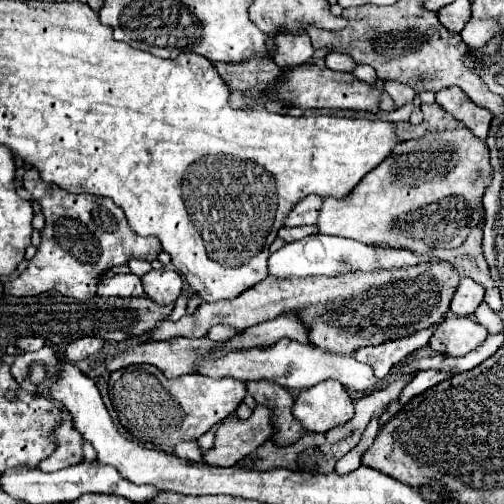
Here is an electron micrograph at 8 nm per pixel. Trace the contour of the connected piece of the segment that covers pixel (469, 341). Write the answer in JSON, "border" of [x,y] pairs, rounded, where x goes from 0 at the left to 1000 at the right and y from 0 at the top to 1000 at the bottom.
{"border":[[[883,629],[851,673],[851,688],[867,700],[919,708],[966,673],[966,653],[931,629]]]}

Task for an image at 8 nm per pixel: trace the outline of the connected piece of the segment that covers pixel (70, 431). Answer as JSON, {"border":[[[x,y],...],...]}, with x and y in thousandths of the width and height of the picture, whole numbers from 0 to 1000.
{"border":[[[125,815],[125,835],[109,855],[109,871],[113,871],[113,891],[105,895],[101,907],[77,919],[81,935],[117,935],[125,927],[141,927],[165,915],[165,867],[145,851],[133,815]]]}

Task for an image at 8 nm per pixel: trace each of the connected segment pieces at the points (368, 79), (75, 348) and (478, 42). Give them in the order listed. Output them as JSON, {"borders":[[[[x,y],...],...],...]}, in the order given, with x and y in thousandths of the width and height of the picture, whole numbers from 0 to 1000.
{"borders":[[[[708,129],[708,137],[700,141],[700,149],[704,149],[708,157],[724,161],[724,165],[744,165],[744,161],[748,161],[748,149],[744,149],[740,133],[732,133],[732,129]]],[[[161,669],[161,673],[145,677],[145,681],[133,688],[129,704],[133,704],[137,716],[153,720],[153,716],[165,716],[169,708],[192,700],[200,688],[204,688],[204,677],[200,677],[200,673],[192,673],[192,669]]],[[[935,38],[923,50],[923,58],[915,62],[915,73],[919,73],[923,89],[931,89],[931,97],[950,97],[978,69],[986,69],[986,62],[994,62],[994,58],[978,38],[974,42],[966,42],[966,38]]]]}

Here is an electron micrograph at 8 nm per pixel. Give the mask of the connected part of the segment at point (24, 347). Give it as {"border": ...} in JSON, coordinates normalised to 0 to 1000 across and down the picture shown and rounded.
{"border":[[[42,669],[38,677],[34,677],[34,688],[42,692],[42,696],[73,696],[73,692],[81,692],[89,685],[89,677],[85,673],[73,673],[73,669]]]}

